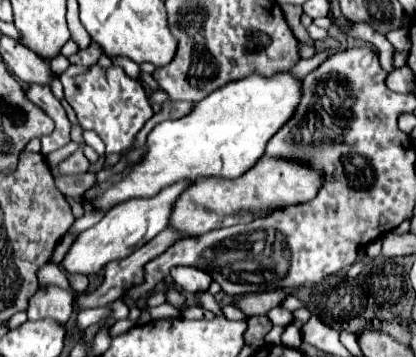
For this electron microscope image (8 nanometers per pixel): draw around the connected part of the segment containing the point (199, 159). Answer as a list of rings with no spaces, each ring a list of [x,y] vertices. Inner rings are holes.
[[[290,73],[272,77],[250,75],[216,89],[210,97],[194,103],[188,115],[158,123],[148,135],[142,161],[128,163],[124,171],[114,173],[102,183],[94,183],[82,195],[82,201],[88,201],[94,211],[108,211],[130,197],[154,197],[178,181],[240,177],[254,167],[264,155],[268,139],[294,115],[300,101],[300,89],[302,81],[294,79]]]

